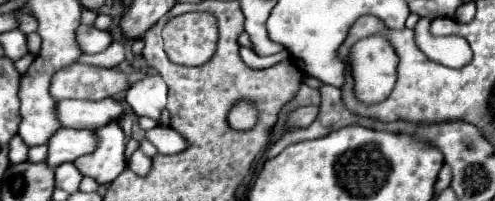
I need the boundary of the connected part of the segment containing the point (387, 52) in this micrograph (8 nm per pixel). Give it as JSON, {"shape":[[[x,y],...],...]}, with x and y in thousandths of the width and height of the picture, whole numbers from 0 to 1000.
{"shape":[[[776,184],[723,204],[703,274],[719,493],[735,522],[782,493],[800,413],[800,313],[804,284]]]}

